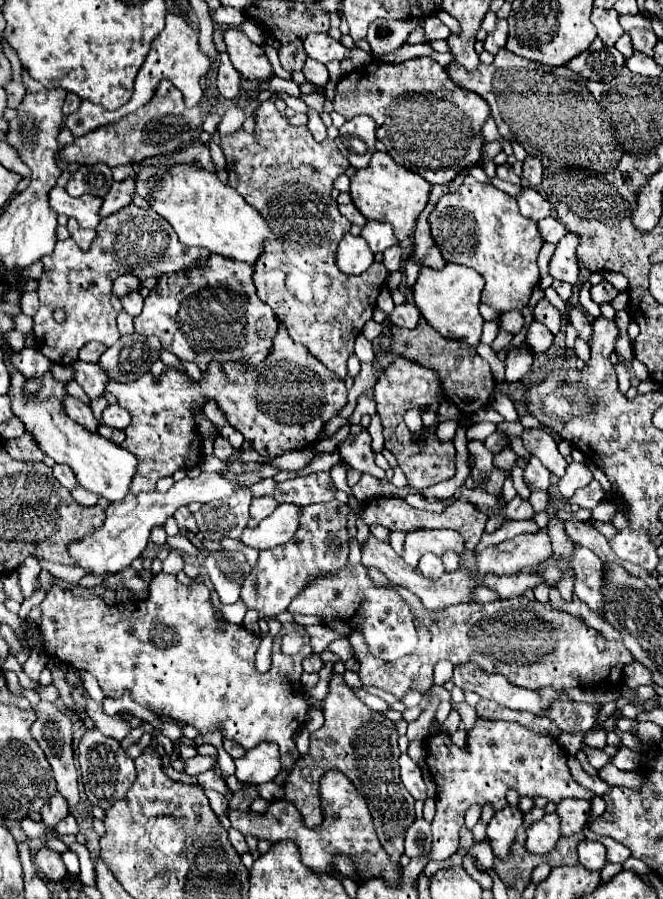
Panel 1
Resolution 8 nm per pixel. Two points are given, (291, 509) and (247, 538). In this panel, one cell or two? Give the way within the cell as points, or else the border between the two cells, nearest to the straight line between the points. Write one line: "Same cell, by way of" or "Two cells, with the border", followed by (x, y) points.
Same cell, by way of (248, 539)

